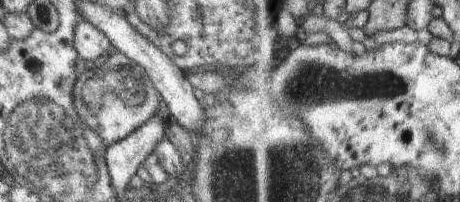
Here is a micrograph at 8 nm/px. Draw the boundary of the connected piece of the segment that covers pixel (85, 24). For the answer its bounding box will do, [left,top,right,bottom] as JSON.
[74,18,109,64]

